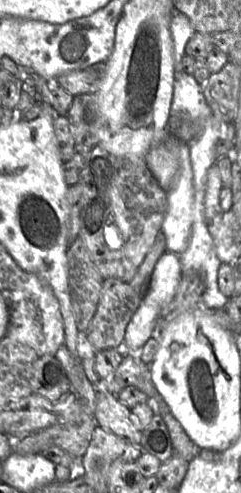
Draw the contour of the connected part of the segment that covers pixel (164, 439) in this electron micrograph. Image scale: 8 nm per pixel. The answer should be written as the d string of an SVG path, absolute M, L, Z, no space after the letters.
M159 413L154 414L150 424L143 430L141 447L143 452L154 455L161 462L167 461L173 455L172 440Z

